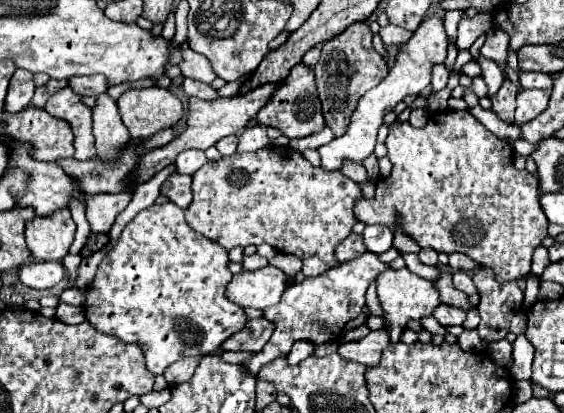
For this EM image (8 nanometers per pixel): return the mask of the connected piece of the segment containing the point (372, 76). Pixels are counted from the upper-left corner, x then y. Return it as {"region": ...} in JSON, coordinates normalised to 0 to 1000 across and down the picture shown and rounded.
{"region":[[[629,56],[619,70],[612,70],[605,85],[598,85],[587,99],[576,99],[569,114],[569,143],[555,162],[562,186],[562,220],[566,240],[573,249],[573,278],[580,308],[590,317],[594,332],[605,332],[619,303],[622,274],[629,269],[637,240],[672,206],[672,196],[686,182],[686,153],[683,143],[661,119],[658,109],[658,70],[647,56]]]}

